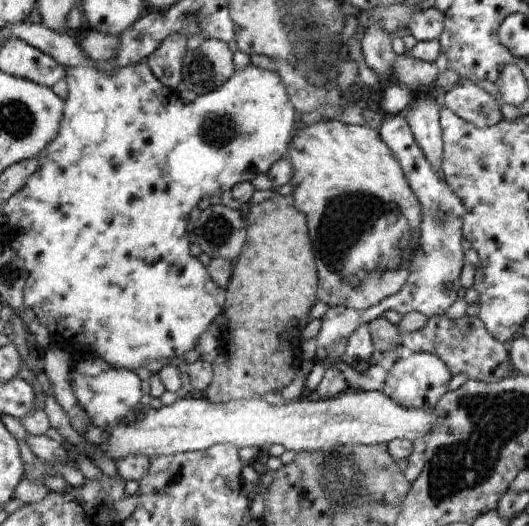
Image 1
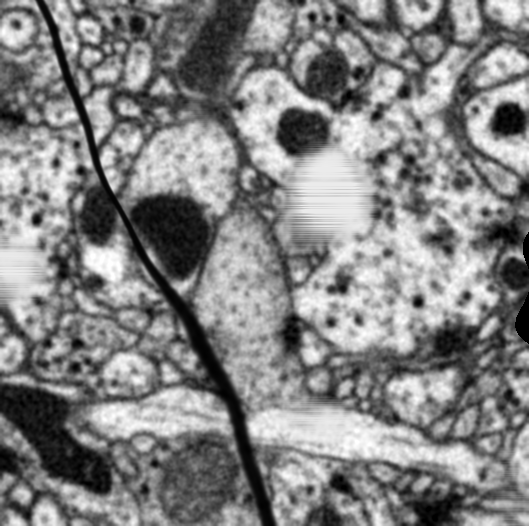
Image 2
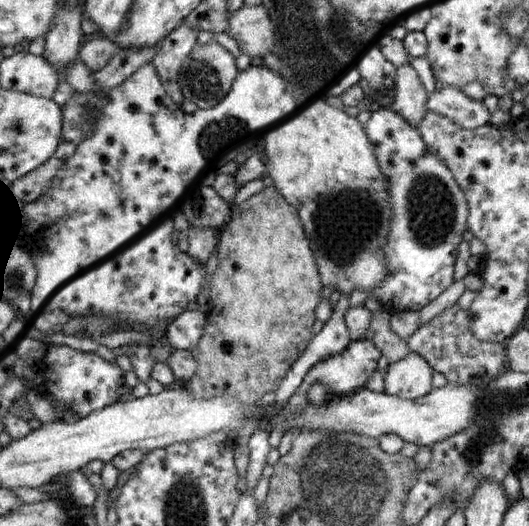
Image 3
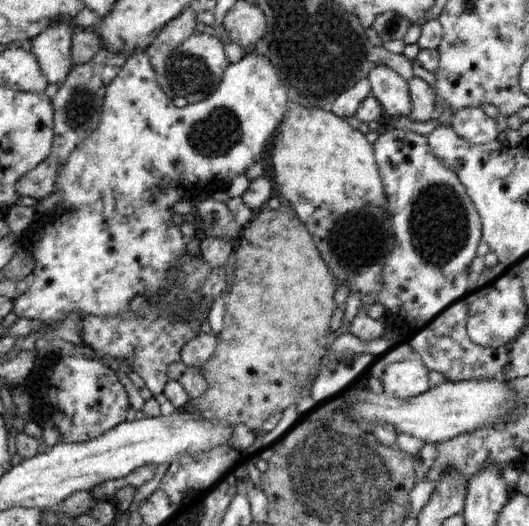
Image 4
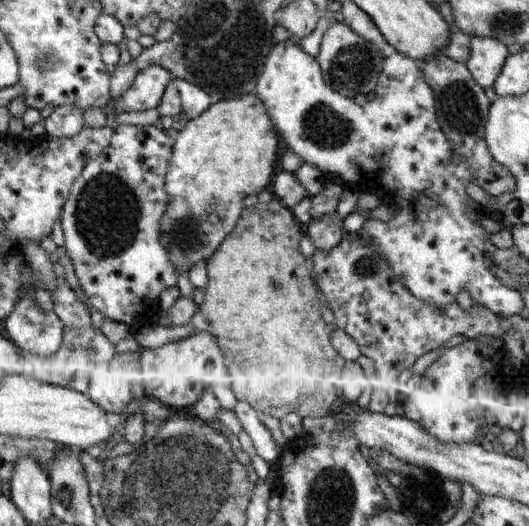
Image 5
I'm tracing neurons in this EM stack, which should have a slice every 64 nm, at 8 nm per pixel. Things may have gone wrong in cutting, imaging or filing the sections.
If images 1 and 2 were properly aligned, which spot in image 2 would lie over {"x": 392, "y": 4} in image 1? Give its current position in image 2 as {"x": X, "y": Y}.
{"x": 125, "y": 8}

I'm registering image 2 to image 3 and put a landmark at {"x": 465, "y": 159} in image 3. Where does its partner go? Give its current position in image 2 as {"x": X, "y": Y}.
{"x": 69, "y": 160}

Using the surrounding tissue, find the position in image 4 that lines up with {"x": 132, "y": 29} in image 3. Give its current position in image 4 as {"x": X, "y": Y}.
{"x": 126, "y": 22}

